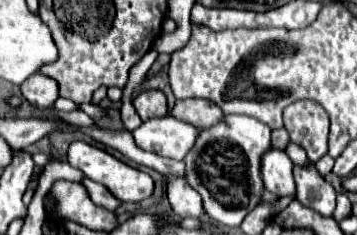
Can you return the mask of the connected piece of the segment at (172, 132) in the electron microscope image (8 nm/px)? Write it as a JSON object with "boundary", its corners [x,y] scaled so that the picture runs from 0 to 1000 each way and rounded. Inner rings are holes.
{"boundary":[[[465,489],[403,515],[387,549],[370,557],[370,574],[392,634],[510,685],[538,634],[555,583],[555,549],[521,515],[499,515],[482,489]]]}

